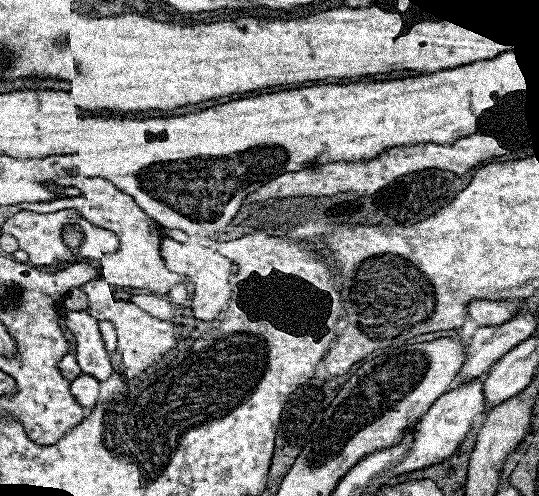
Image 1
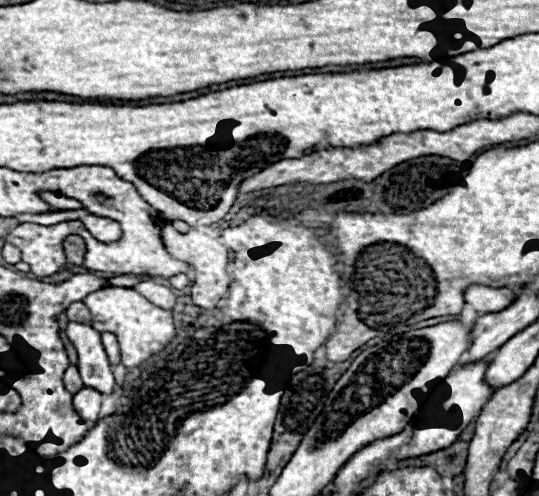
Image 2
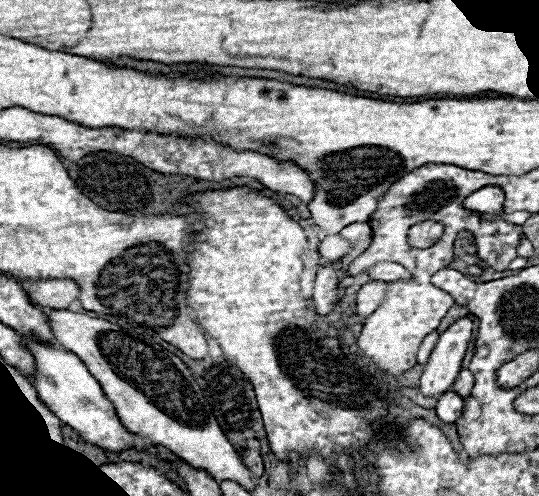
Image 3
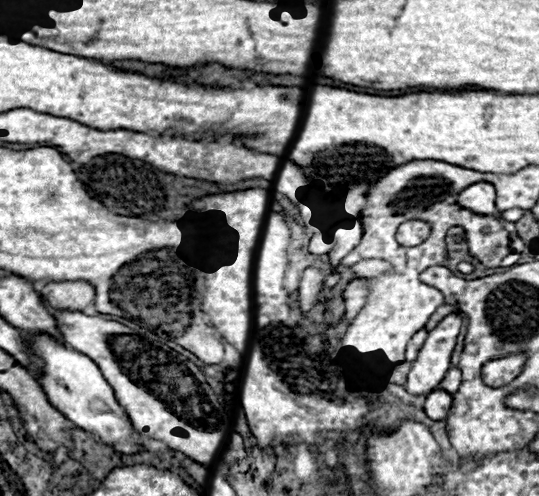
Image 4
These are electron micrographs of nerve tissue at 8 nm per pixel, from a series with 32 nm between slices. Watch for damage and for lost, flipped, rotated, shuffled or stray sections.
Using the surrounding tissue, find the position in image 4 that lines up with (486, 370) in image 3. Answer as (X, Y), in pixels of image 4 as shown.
(475, 367)

